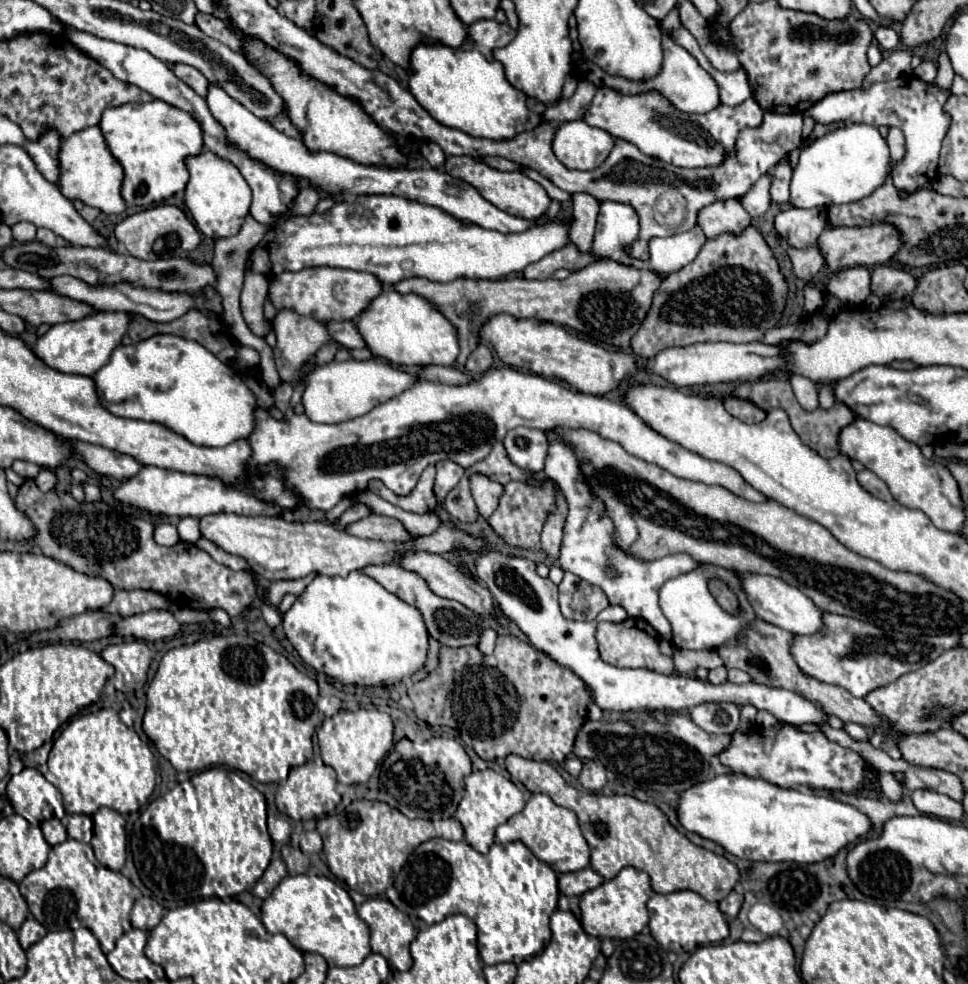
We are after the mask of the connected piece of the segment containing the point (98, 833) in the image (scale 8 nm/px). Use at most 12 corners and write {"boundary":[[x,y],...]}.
{"boundary":[[100,808],[92,822],[98,862],[120,870],[126,860],[126,820]]}

